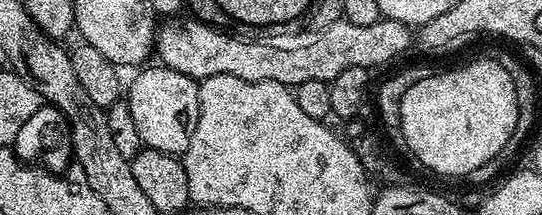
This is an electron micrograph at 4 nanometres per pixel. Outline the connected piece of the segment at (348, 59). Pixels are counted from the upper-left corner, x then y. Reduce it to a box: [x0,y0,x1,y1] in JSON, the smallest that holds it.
[154,17,413,89]

